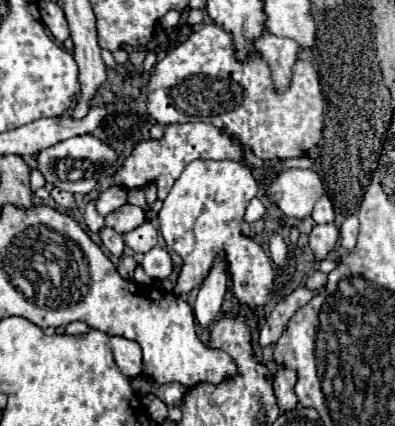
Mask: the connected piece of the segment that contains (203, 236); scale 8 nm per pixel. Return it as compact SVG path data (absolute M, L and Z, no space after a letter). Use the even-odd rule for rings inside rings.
M193 160L187 164L159 212L161 236L167 248L177 252L183 260L175 294L191 292L207 276L213 258L225 254L227 260L231 260L229 274L237 300L253 310L265 306L273 290L273 268L263 248L241 234L243 212L247 202L257 194L257 188L251 168L241 160Z

